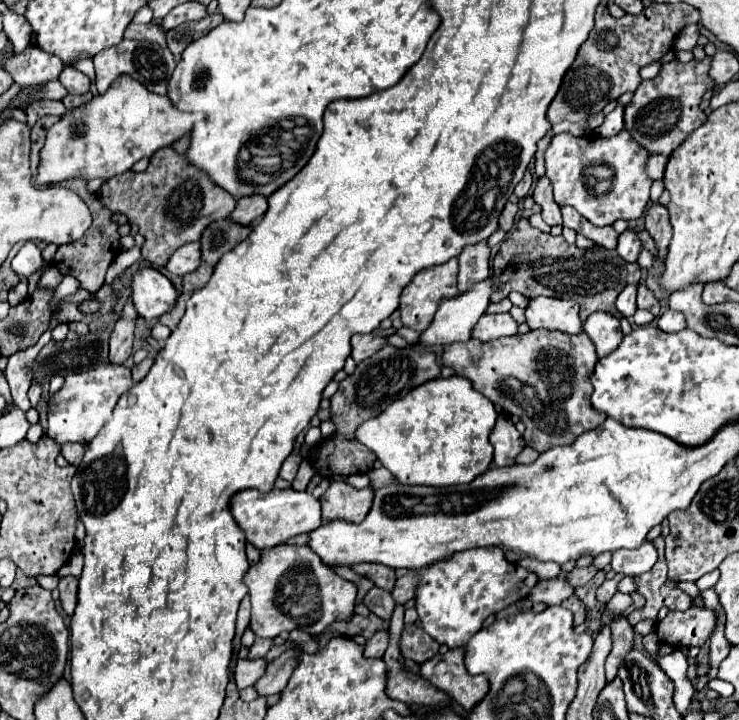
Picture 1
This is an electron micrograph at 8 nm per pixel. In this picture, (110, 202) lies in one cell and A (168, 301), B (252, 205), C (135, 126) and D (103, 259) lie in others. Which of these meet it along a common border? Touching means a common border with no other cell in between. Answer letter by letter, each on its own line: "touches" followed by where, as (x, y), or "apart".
A: touches (153, 266)
B: touches (233, 208)
C: touches (117, 174)
D: touches (103, 204)

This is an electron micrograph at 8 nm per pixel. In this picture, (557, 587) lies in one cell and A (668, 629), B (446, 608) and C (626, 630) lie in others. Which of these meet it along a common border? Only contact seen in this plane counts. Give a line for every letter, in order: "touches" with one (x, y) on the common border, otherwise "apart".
A: apart
B: touches (532, 589)
C: apart

